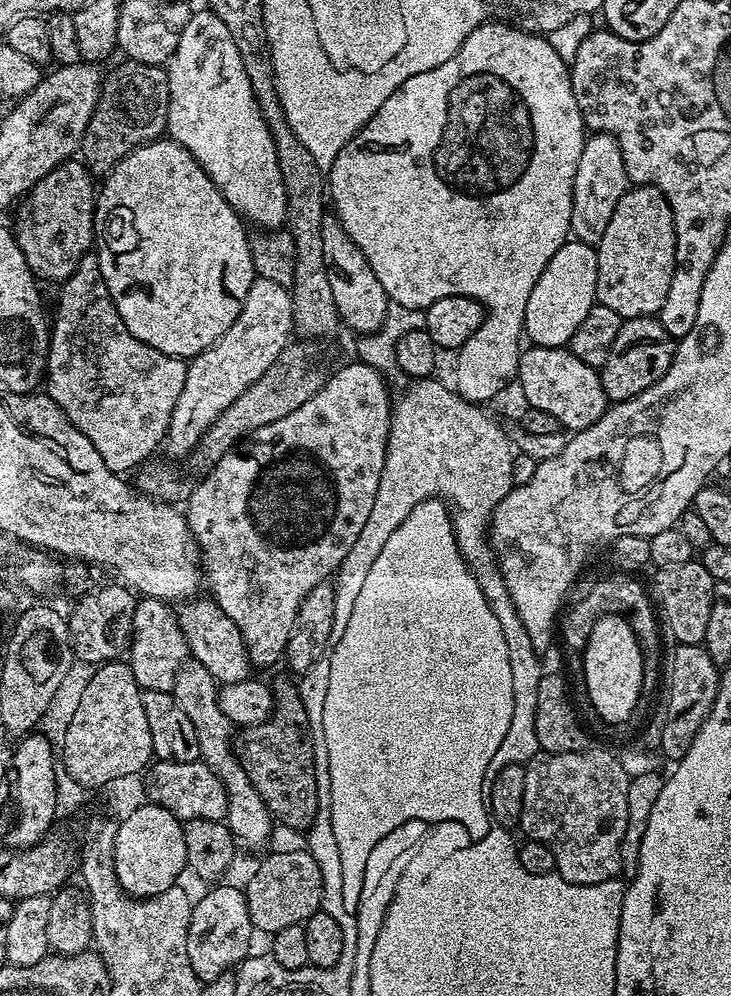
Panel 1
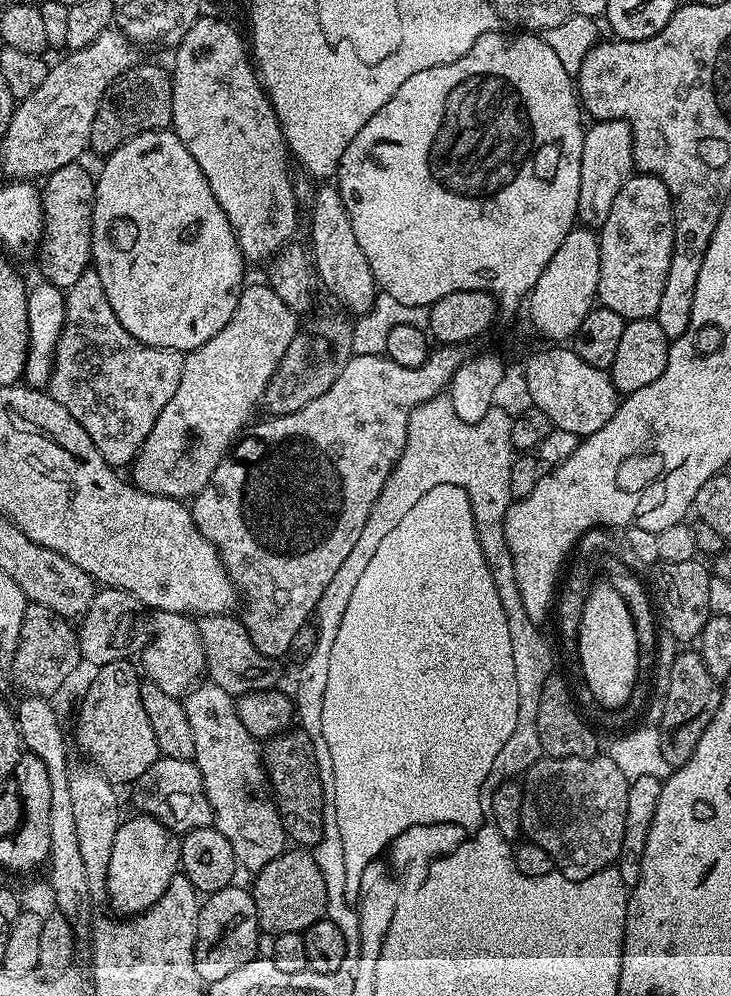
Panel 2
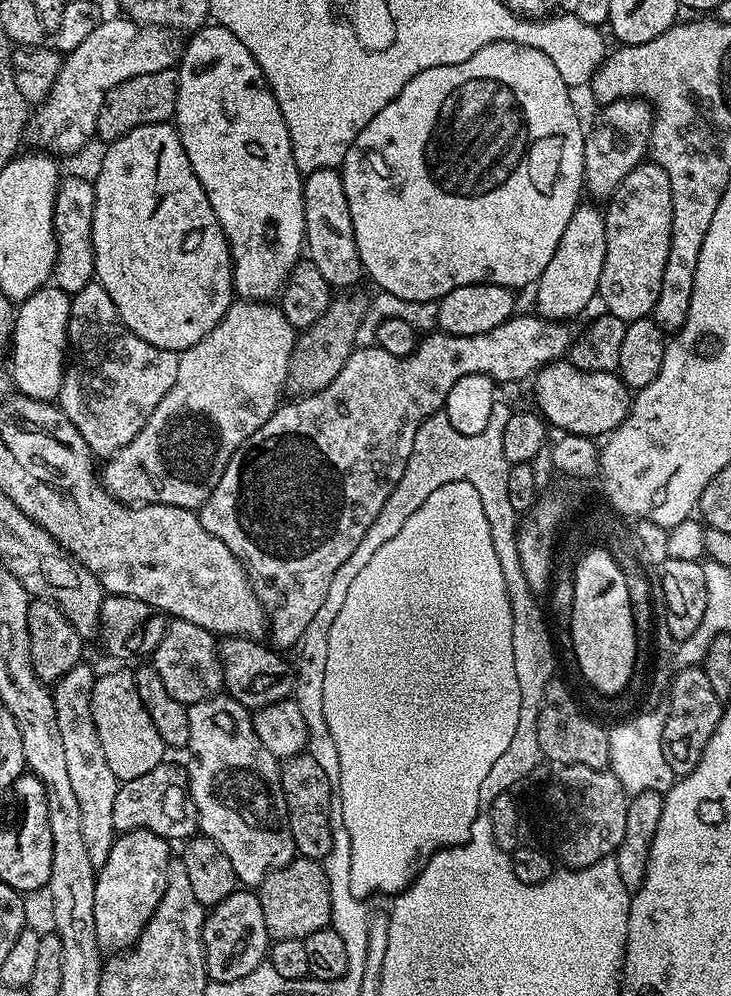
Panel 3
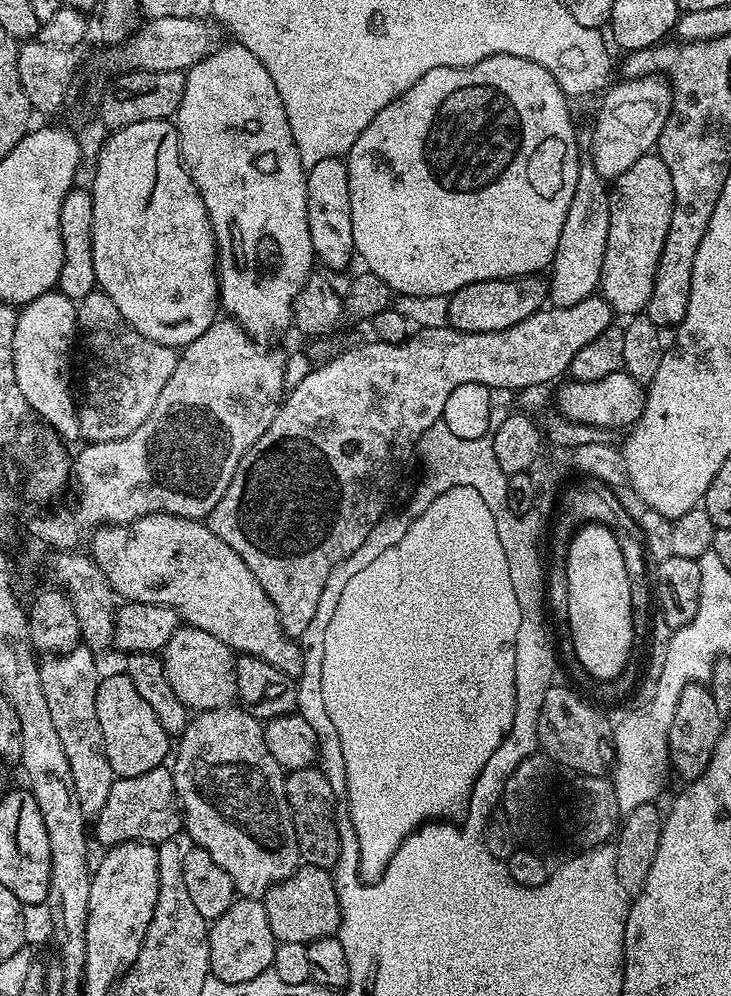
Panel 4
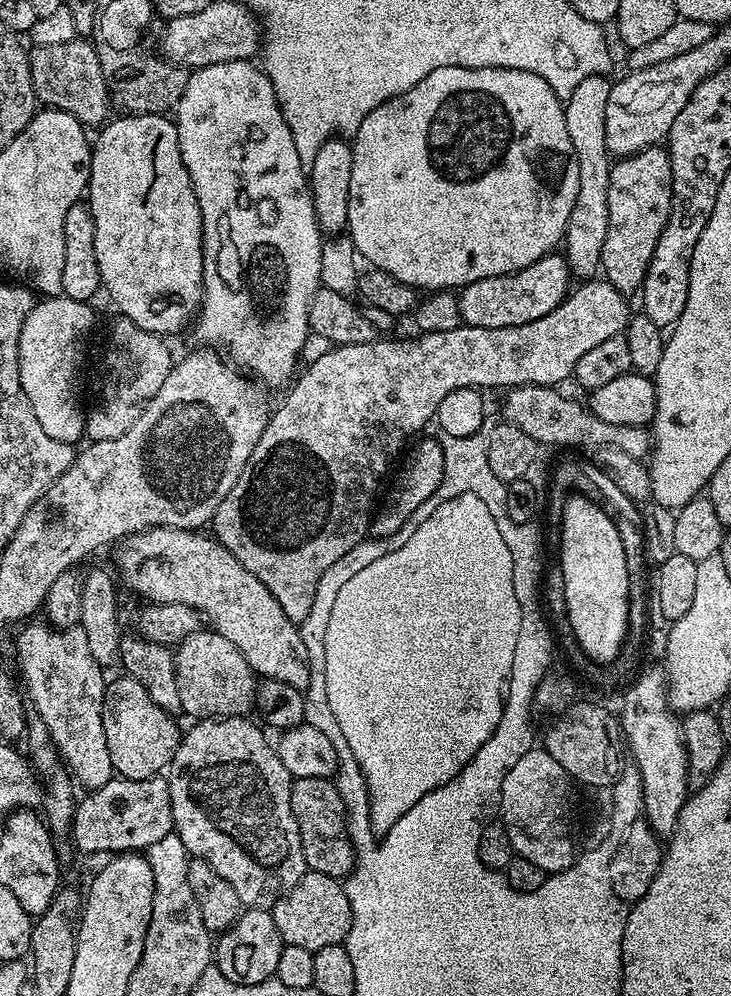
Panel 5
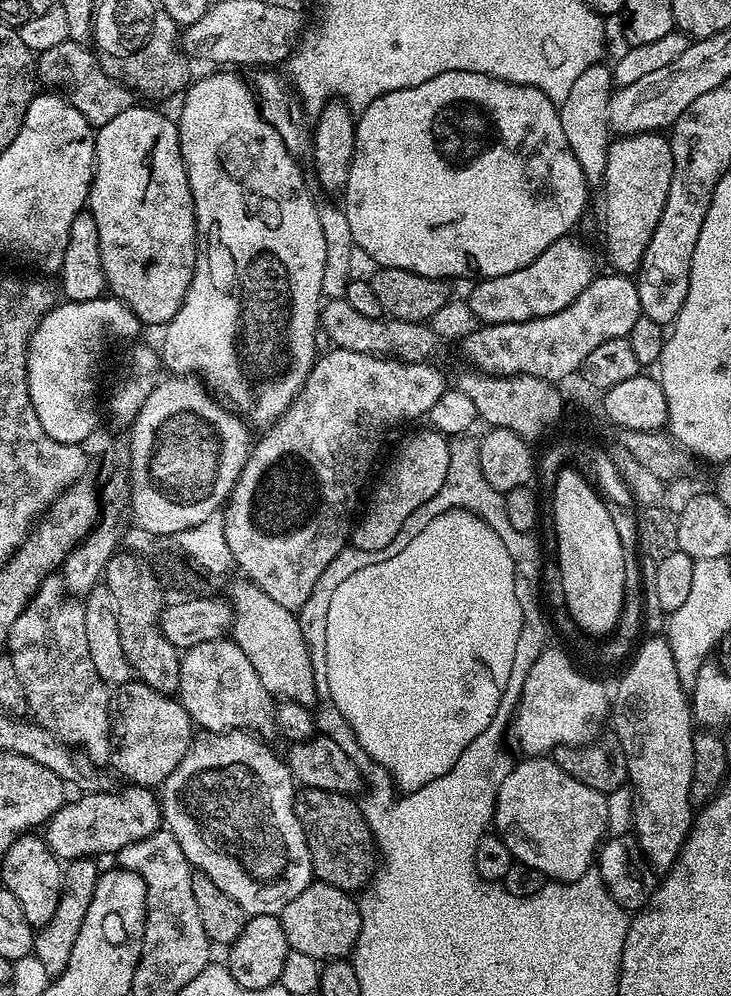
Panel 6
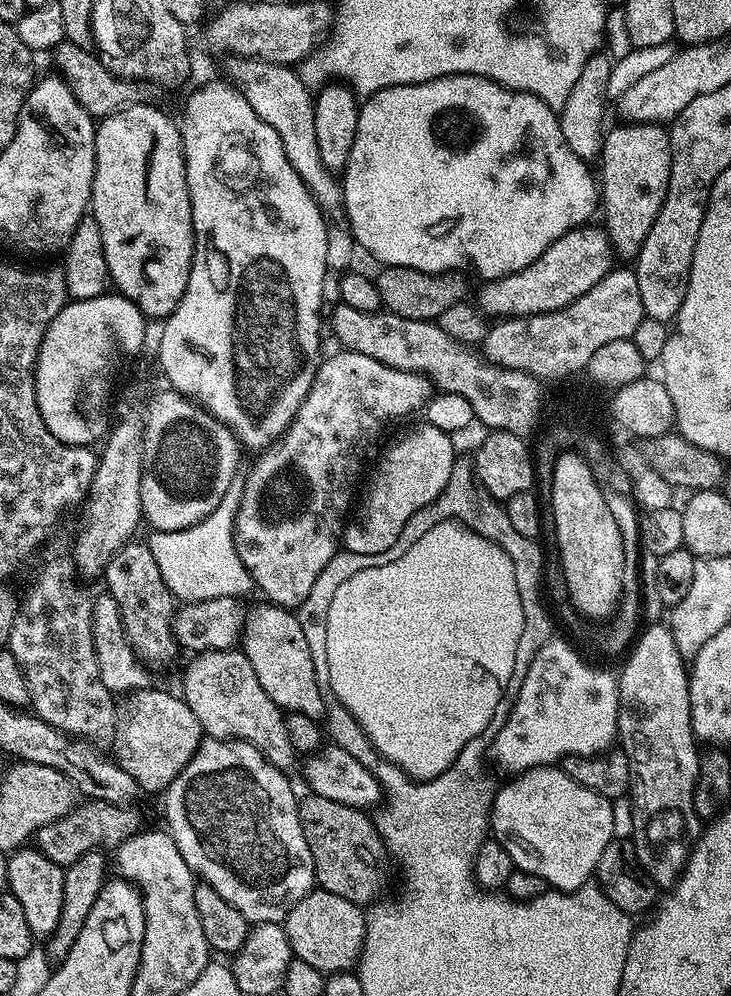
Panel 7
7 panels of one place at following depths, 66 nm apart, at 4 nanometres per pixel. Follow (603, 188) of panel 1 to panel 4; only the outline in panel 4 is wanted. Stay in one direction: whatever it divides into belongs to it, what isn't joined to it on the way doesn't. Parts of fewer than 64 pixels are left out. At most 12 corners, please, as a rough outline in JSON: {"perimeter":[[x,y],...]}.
{"perimeter":[[663,75],[603,93],[590,157],[607,182],[657,147],[672,109]]}

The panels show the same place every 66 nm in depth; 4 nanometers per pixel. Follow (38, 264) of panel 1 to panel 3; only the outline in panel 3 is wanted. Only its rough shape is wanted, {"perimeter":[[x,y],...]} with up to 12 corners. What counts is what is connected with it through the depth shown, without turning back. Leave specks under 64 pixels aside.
{"perimeter":[[65,175],[56,189],[55,287],[93,283],[96,185]]}

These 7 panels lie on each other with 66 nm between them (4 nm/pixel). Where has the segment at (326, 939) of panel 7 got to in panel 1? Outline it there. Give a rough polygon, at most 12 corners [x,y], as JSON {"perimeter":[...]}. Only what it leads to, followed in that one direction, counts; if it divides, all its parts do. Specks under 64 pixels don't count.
{"perimeter":[[303,847],[272,852],[243,889],[257,933],[322,908],[322,873]]}

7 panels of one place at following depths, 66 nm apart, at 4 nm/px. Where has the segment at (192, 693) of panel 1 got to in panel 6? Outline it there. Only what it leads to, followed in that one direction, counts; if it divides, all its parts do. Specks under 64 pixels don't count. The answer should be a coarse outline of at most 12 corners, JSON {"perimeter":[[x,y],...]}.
{"perimeter":[[204,732],[158,792],[193,869],[245,917],[314,880],[292,771]]}

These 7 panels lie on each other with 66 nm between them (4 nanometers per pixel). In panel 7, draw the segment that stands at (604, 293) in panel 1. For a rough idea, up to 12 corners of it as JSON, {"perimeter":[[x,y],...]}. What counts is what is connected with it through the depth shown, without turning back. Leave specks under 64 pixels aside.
{"perimeter":[[620,123],[600,145],[602,224],[634,258],[662,210],[669,129]]}

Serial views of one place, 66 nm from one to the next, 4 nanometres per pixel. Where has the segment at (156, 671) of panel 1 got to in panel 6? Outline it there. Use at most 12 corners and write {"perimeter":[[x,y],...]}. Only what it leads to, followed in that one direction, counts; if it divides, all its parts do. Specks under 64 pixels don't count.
{"perimeter":[[231,638],[181,655],[178,699],[204,732],[278,728]]}

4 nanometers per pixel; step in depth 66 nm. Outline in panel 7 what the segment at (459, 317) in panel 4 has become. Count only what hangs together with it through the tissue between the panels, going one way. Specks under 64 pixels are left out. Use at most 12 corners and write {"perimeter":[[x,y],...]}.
{"perimeter":[[603,227],[562,234],[526,270],[487,281],[492,318],[556,312],[612,271]]}

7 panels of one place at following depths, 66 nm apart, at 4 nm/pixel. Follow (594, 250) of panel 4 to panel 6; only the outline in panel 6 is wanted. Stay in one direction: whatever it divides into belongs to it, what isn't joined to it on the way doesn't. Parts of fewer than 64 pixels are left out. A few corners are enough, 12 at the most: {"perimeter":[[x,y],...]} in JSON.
{"perimeter":[[611,67],[576,79],[559,121],[583,176],[605,178]]}

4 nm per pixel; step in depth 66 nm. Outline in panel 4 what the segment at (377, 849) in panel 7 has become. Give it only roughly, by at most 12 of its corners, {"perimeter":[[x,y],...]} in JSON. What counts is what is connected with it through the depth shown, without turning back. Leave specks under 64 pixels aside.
{"perimeter":[[319,767],[284,789],[304,864],[335,869],[336,799]]}

